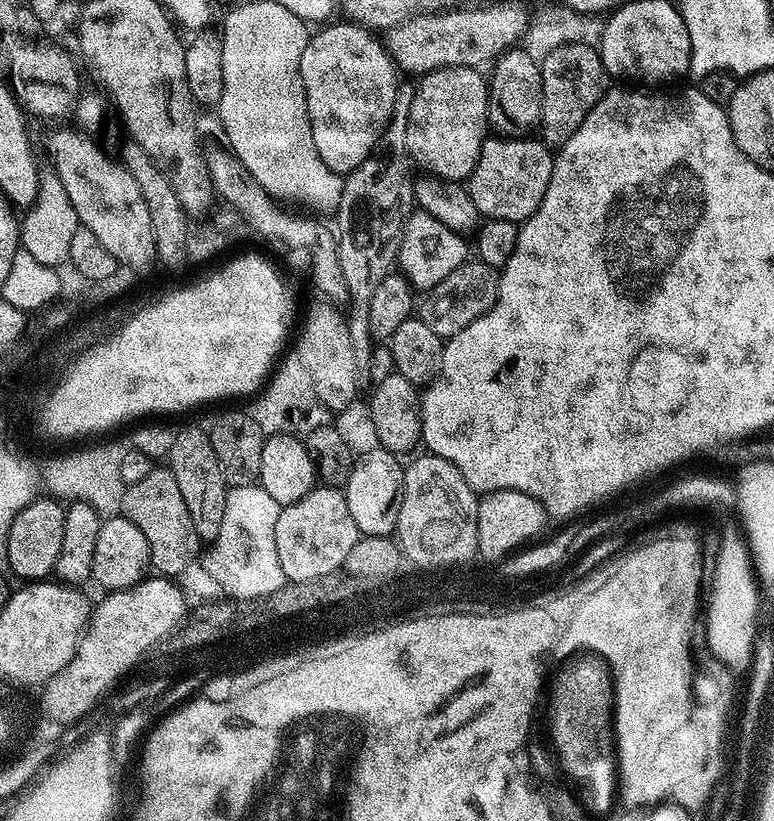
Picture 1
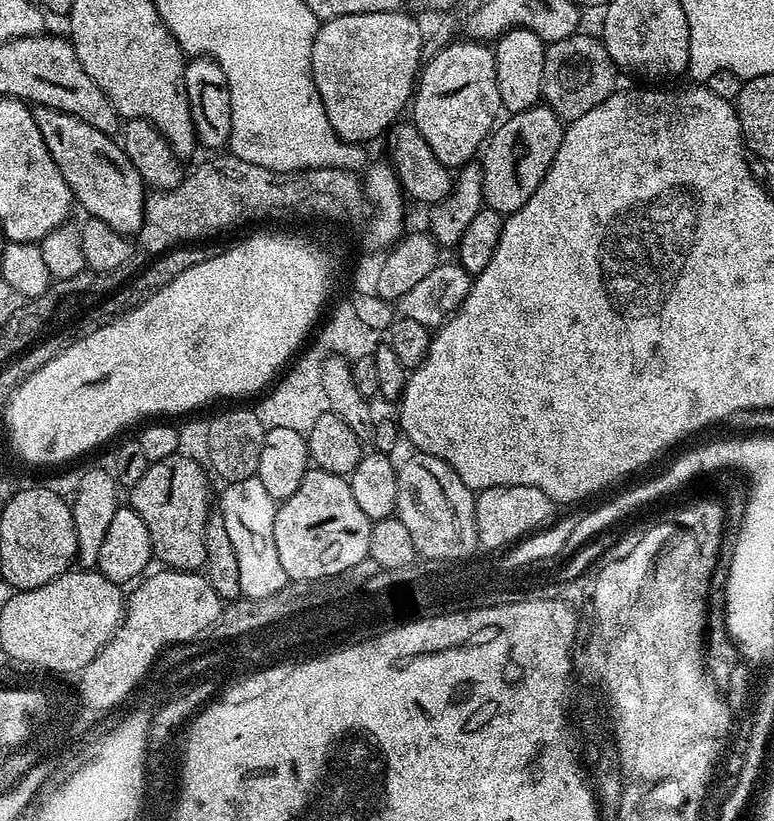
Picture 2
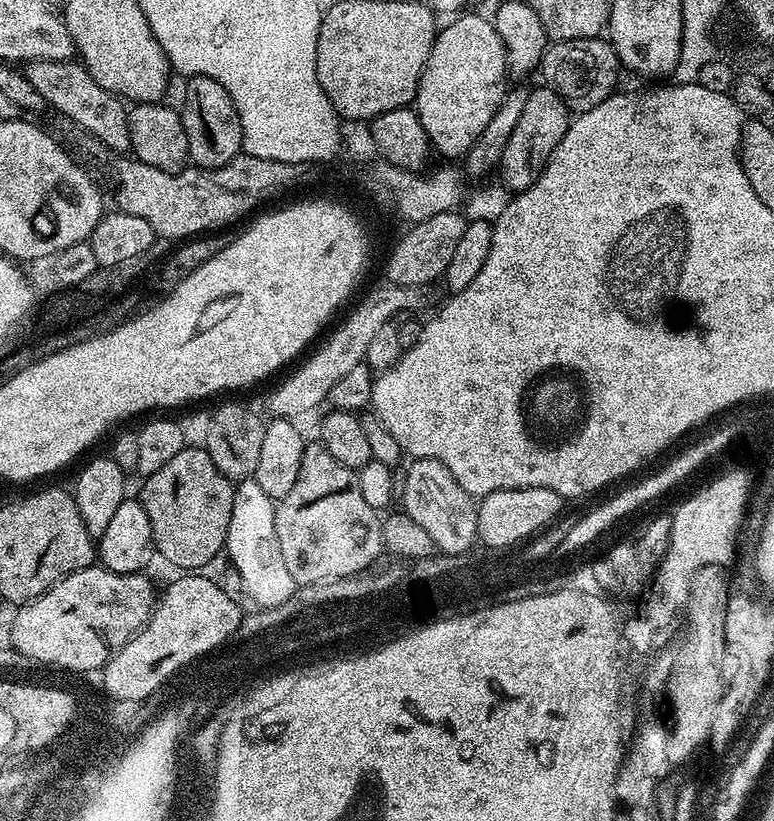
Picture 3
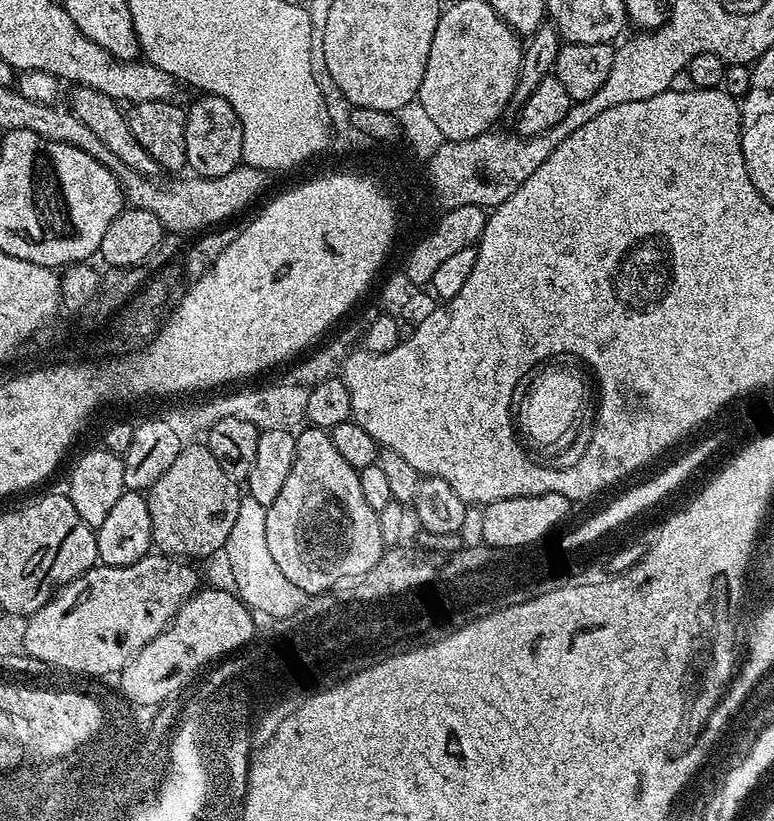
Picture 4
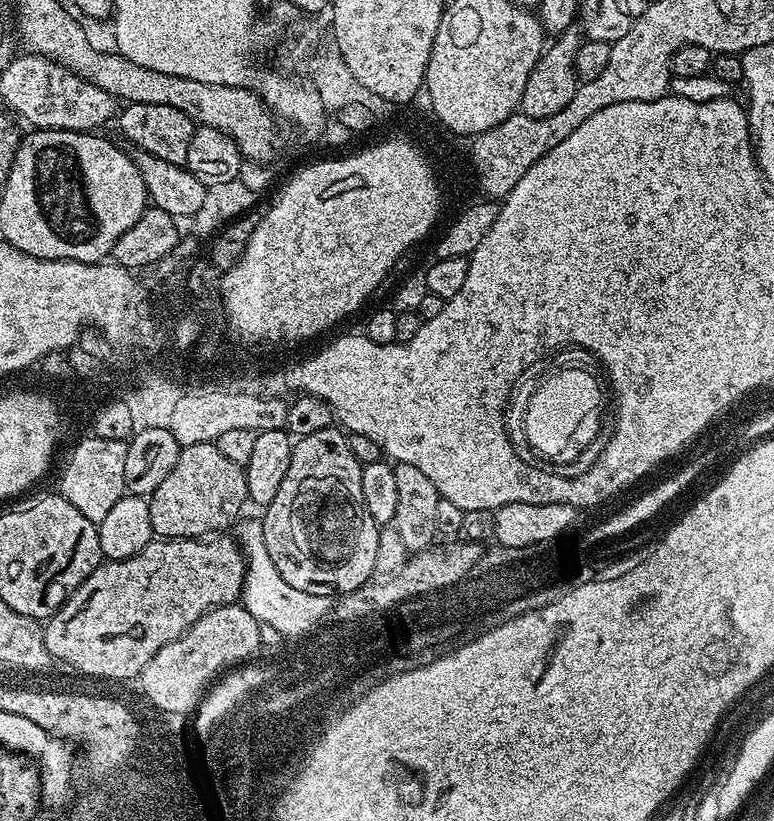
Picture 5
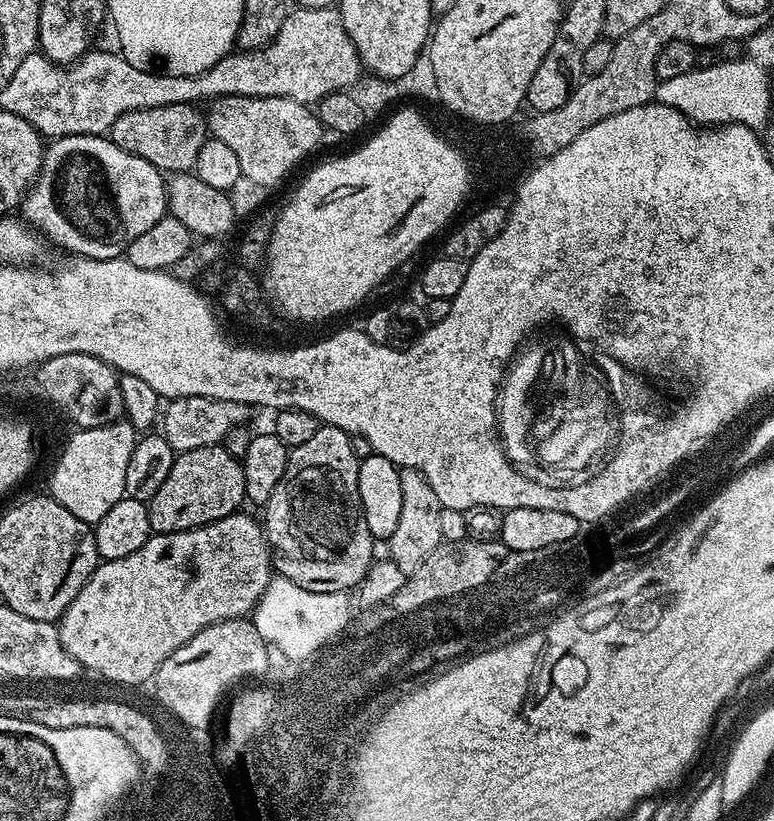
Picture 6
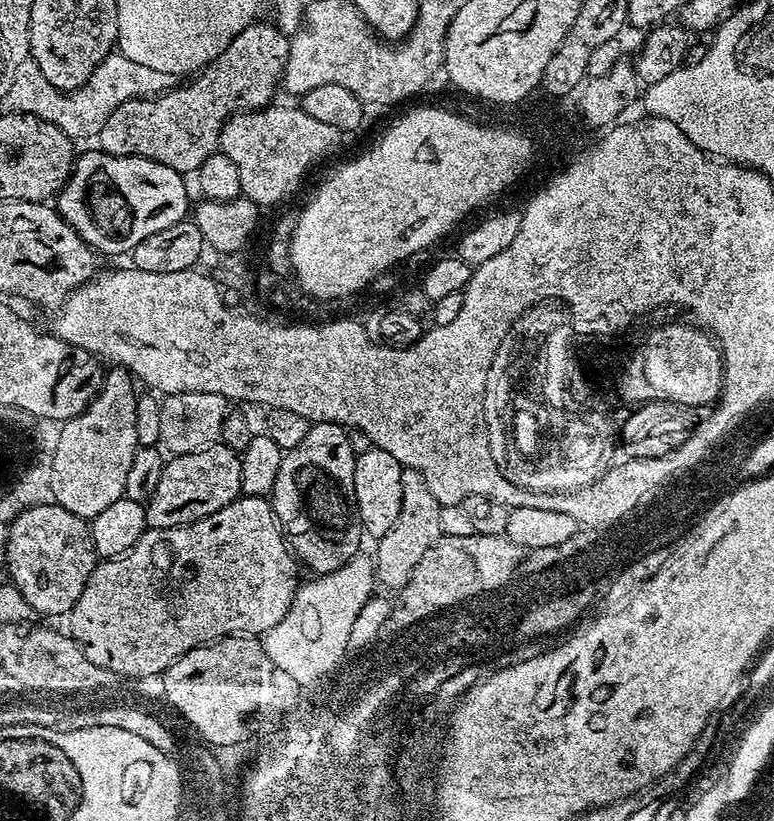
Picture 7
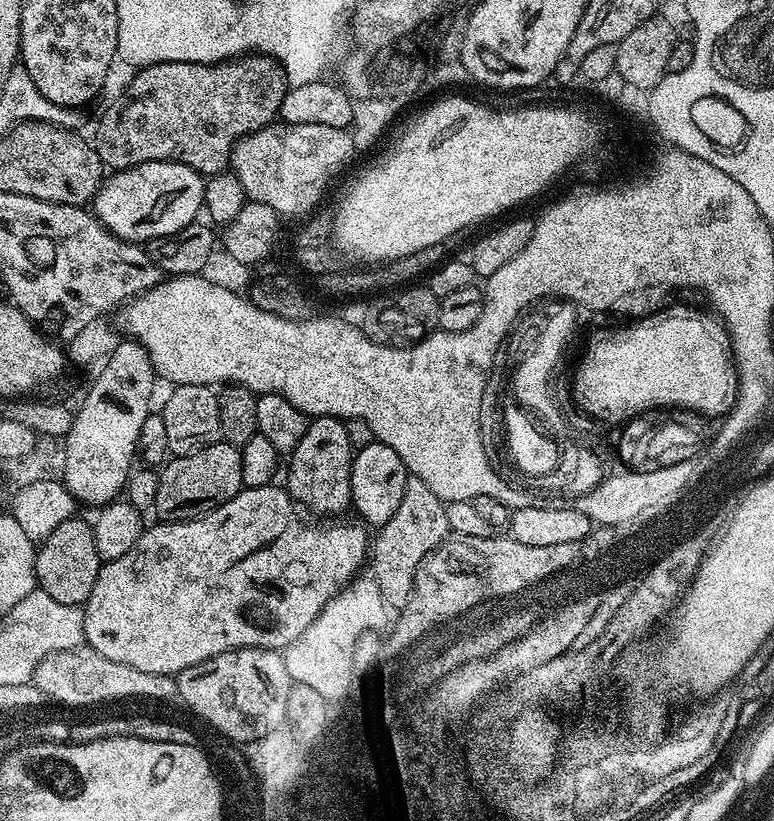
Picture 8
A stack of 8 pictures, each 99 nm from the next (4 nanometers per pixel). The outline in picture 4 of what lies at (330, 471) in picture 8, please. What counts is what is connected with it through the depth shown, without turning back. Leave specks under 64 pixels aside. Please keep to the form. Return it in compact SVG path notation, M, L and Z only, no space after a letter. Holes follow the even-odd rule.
M305 427L304 433L296 436L296 457L294 458L294 466L290 466L290 475L286 478L285 485L278 494L278 498L274 498L274 502L266 514L266 542L270 542L270 550L274 554L274 562L278 562L278 570L282 570L282 574L286 574L286 578L290 578L290 582L294 582L294 586L298 586L298 590L303 592L316 592L319 588L330 590L336 585L343 585L348 582L355 572L362 572L368 568L369 564L378 561L385 550L385 542L382 536L382 526L379 525L380 513L375 512L366 502L365 496L362 494L362 482L360 474L356 468L346 462L346 458L338 452L338 448L332 441L331 431L323 428Z

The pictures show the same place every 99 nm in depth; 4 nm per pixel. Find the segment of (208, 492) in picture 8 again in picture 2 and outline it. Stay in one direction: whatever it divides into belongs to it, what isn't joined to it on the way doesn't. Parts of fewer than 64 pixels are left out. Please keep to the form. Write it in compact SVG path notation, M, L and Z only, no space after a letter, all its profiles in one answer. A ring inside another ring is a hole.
M179 455L161 460L153 460L148 465L146 474L127 493L127 503L146 522L146 530L150 530L152 555L157 561L161 560L163 567L178 572L194 572L204 568L206 556L206 524L210 513L208 507L208 476L204 473L205 465L199 460Z

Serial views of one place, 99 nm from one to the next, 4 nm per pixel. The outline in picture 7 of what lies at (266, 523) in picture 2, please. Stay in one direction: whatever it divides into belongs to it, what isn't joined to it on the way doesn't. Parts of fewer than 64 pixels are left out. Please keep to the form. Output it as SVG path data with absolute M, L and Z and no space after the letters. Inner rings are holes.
M358 554L333 572L317 575L299 585L296 597L292 600L290 610L278 626L274 626L263 637L262 643L266 654L272 659L272 665L286 668L293 674L304 677L319 675L335 663L337 656L344 647L344 639L348 634L349 624L356 614L357 608L363 603L364 596L369 594L371 584L371 568L373 557Z

